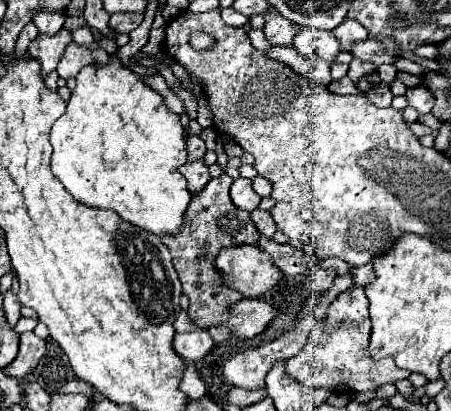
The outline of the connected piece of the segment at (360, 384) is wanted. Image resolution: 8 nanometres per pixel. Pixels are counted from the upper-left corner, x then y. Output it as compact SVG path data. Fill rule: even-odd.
M354 285L348 291L340 293L338 299L328 307L326 317L312 327L308 341L300 353L286 359L286 369L290 369L290 377L300 381L306 389L328 387L340 393L370 391L380 385L406 379L410 371L398 369L392 357L376 361L368 355L370 333L372 323L368 317L368 299L364 295L364 287Z

